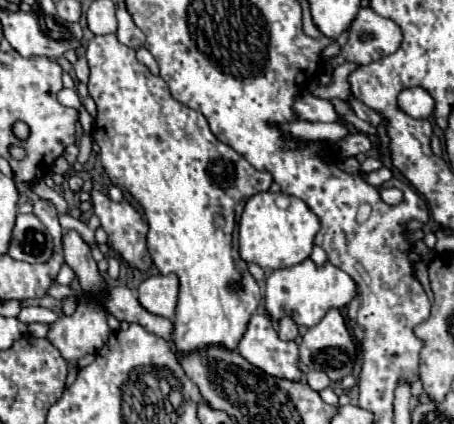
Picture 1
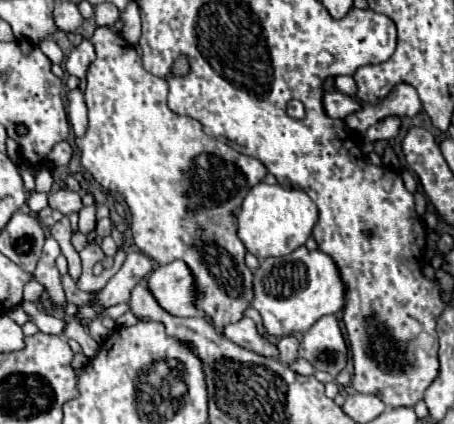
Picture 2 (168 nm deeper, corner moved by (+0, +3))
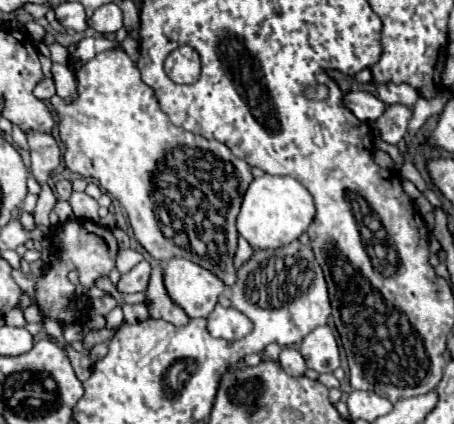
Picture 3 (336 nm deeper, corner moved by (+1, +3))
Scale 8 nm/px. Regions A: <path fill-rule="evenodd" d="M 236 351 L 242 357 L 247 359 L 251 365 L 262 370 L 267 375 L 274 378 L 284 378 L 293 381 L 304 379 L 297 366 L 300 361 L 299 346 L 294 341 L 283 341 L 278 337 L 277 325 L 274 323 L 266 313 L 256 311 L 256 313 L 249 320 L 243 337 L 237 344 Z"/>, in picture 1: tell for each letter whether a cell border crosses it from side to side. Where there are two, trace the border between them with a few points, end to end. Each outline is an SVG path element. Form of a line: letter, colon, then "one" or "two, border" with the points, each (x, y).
A: one

